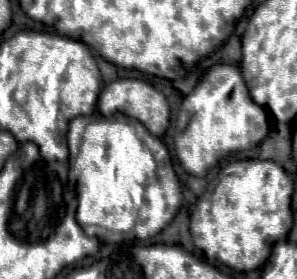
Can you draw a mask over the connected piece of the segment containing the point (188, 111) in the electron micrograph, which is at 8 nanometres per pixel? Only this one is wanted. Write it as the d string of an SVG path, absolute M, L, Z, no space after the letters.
M215 64L206 71L199 86L181 102L175 124L175 154L189 174L205 176L219 158L261 144L268 133L267 114L251 100L239 66Z

